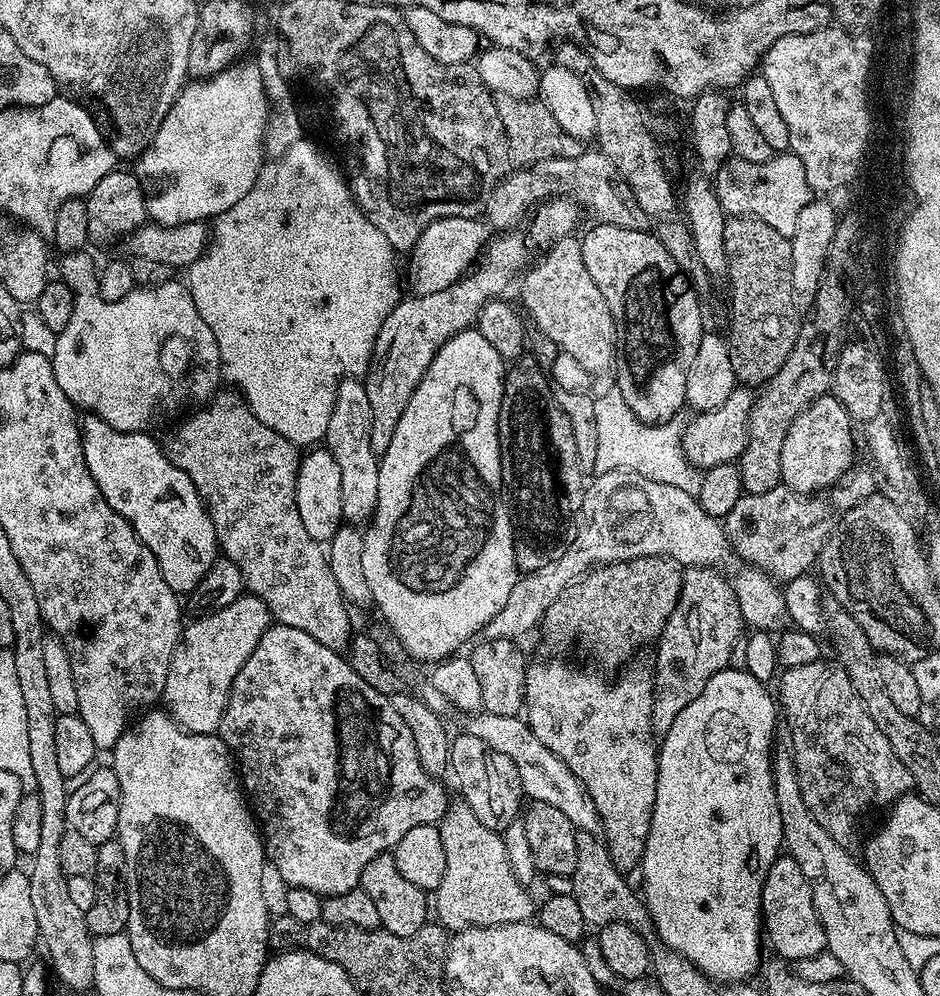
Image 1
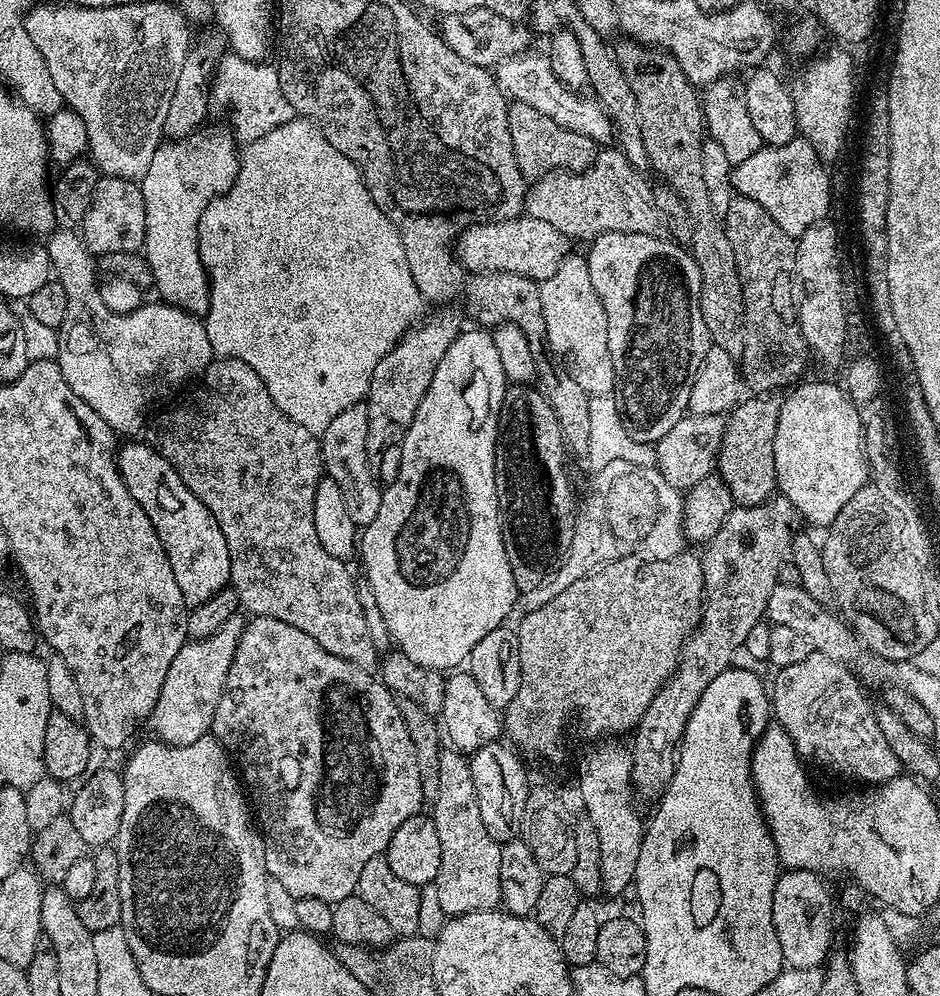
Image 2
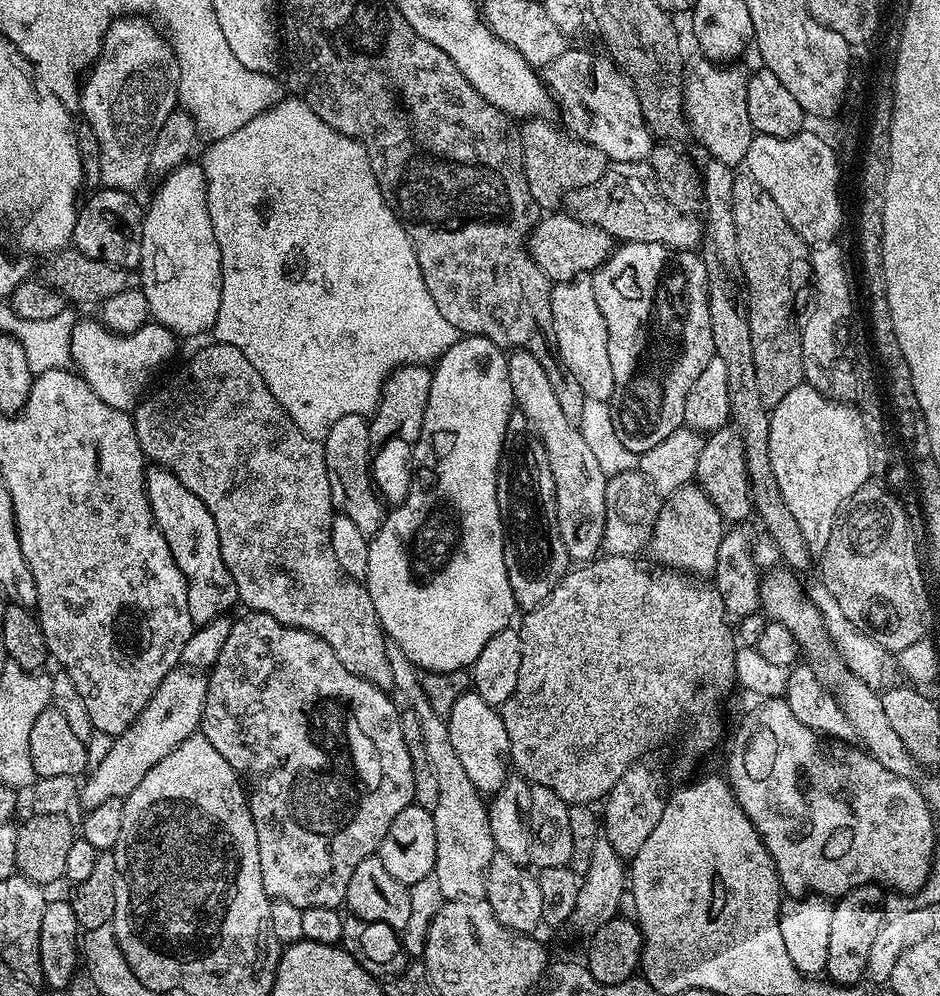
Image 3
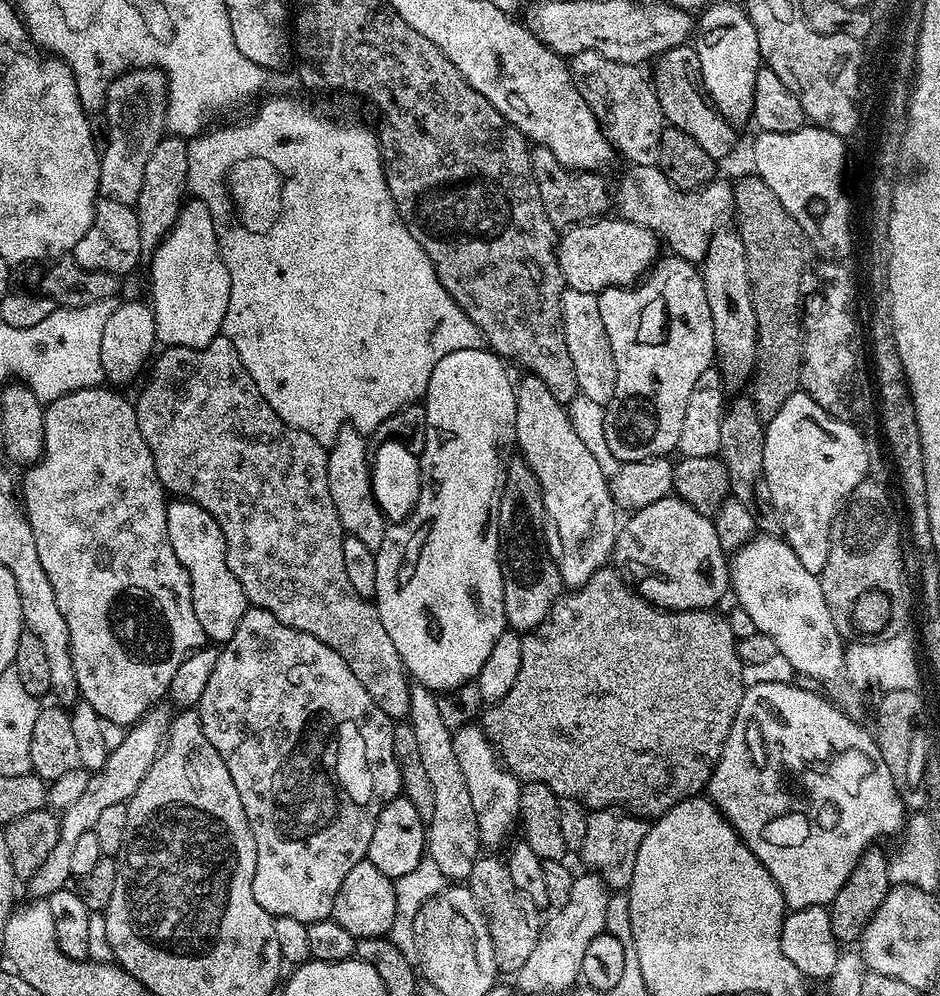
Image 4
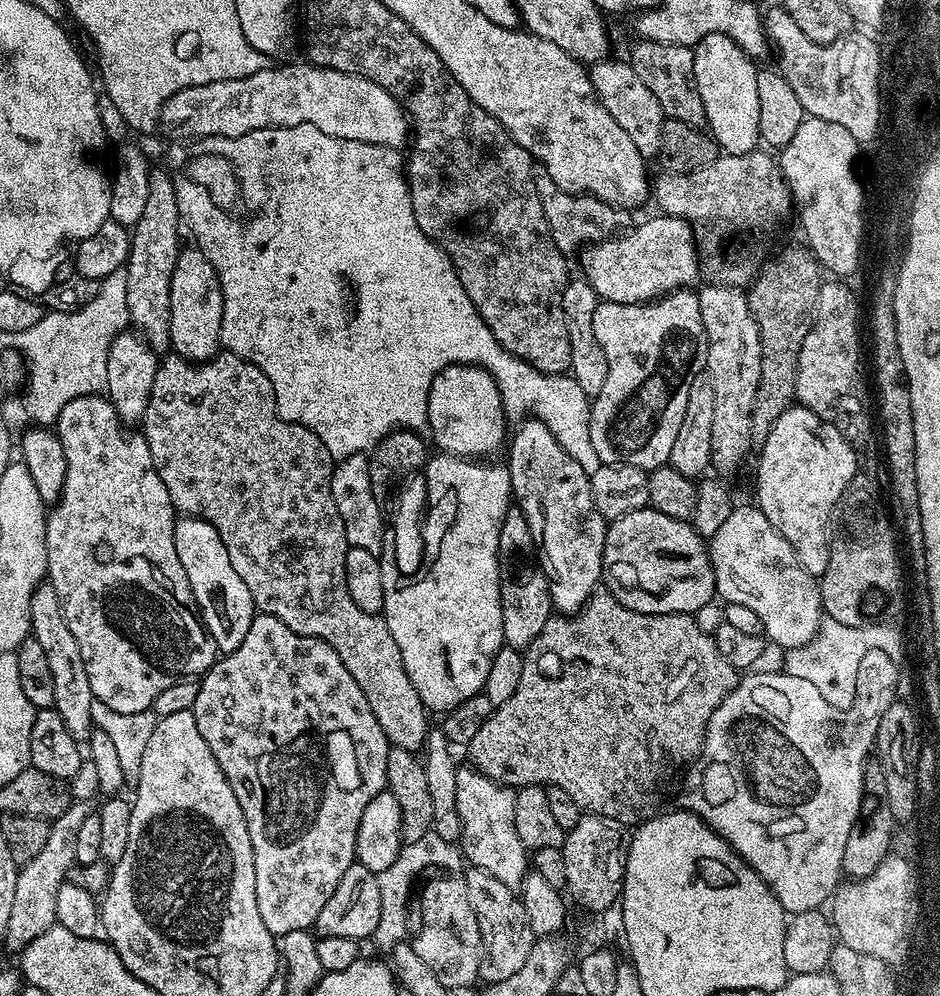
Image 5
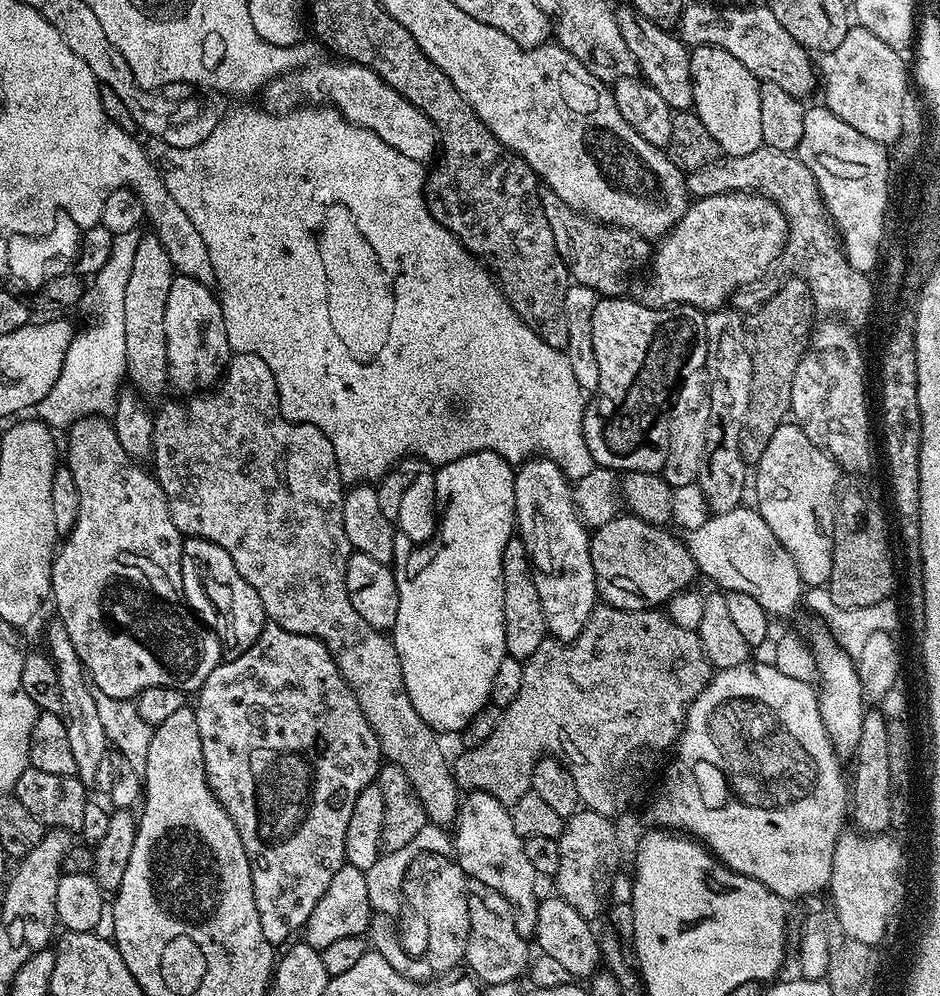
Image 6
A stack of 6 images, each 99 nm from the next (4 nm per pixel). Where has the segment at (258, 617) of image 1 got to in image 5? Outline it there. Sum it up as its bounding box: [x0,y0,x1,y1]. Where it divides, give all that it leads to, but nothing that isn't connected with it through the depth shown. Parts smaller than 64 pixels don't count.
[2,803,90,954]

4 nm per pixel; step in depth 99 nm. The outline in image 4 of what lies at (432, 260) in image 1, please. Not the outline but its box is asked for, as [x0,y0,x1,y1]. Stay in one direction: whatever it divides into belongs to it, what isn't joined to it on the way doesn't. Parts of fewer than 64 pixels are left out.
[556,218,662,294]

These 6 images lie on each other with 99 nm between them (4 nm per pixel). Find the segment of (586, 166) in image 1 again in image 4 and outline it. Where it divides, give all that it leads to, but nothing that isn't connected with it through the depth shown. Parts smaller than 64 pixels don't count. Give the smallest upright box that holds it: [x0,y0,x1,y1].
[614,164,734,265]

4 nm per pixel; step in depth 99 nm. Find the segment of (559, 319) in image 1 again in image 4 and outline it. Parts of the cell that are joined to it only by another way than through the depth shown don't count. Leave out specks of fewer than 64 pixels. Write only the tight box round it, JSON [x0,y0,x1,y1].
[560,287,616,405]

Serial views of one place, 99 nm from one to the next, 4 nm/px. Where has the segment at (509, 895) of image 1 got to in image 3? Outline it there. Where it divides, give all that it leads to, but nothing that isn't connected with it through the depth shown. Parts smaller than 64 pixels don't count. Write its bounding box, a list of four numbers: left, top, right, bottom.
[388,644,497,900]

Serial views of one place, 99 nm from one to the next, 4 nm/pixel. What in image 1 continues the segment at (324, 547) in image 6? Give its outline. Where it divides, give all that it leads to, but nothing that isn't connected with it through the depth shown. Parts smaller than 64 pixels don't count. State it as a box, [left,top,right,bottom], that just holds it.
[162,391,354,653]

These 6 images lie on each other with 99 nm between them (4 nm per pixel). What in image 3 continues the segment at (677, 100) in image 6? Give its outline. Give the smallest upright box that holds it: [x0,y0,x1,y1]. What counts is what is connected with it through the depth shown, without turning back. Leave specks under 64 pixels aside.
[684,55,754,166]

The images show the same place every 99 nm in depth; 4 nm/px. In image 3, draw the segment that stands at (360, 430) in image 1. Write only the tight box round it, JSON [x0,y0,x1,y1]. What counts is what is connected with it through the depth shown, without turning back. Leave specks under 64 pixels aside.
[322,414,386,536]

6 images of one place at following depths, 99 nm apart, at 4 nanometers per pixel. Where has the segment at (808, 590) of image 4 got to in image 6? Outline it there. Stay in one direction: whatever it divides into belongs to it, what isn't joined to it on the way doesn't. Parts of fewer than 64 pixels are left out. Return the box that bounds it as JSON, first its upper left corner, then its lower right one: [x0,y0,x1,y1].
[682,506,804,617]

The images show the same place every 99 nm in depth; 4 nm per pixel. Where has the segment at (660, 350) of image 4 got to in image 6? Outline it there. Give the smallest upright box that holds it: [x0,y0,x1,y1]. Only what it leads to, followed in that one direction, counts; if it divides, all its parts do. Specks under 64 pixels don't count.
[584,298,706,474]

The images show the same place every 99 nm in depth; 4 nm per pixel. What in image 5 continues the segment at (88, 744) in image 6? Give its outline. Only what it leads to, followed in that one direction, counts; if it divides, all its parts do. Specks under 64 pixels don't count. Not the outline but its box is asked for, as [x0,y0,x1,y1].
[30,582,94,742]

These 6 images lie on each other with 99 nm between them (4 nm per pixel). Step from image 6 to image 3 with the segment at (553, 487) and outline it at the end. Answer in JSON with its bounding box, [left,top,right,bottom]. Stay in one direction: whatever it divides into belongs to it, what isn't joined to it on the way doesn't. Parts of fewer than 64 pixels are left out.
[507,348,608,562]

